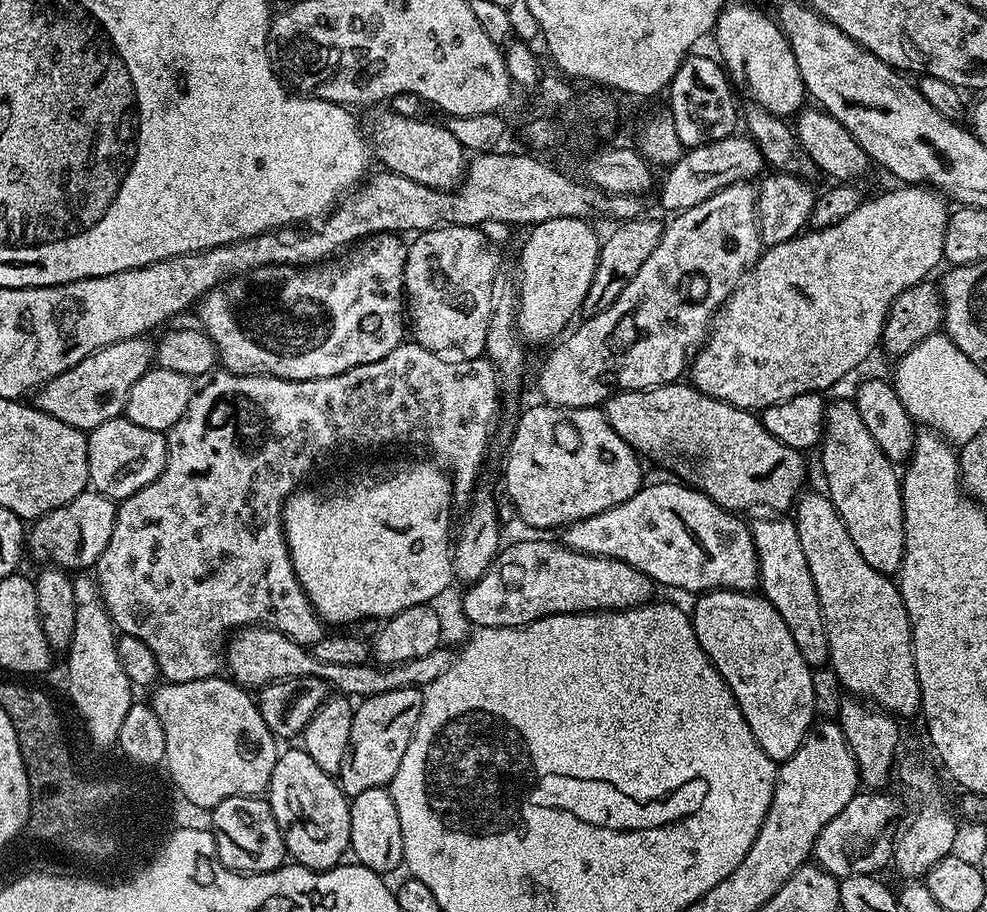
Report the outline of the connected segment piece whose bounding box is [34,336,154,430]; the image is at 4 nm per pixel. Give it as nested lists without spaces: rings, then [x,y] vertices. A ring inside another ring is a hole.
[[[144,336],[114,342],[91,352],[82,362],[70,366],[53,380],[41,384],[34,396],[35,407],[81,430],[91,430],[110,422],[128,407],[130,386],[138,382],[154,364],[154,344]]]

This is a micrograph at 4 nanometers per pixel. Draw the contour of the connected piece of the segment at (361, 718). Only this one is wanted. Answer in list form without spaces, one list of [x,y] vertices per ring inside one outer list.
[[[404,687],[365,696],[355,705],[348,757],[338,773],[338,783],[345,796],[351,798],[365,790],[391,785],[394,774],[398,774],[398,765],[402,763],[402,754],[406,754],[406,746],[410,746],[414,726],[418,726],[423,701],[424,693],[419,687]]]

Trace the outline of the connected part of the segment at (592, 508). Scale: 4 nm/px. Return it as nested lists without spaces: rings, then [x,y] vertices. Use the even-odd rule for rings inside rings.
[[[547,402],[539,403],[521,414],[504,460],[504,488],[517,514],[532,528],[563,529],[634,498],[646,480],[640,469],[641,457],[613,430],[599,407],[558,408]]]

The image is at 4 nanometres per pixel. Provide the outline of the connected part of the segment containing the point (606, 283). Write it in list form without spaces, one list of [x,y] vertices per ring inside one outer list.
[[[637,218],[617,223],[616,229],[608,237],[606,235],[603,237],[598,262],[594,266],[594,278],[590,282],[590,290],[586,290],[582,309],[585,317],[597,316],[602,314],[602,310],[614,306],[618,294],[622,294],[622,290],[630,286],[630,278],[638,274],[642,262],[646,262],[646,258],[654,254],[654,246],[658,246],[664,233],[664,224],[661,221],[644,219]]]

